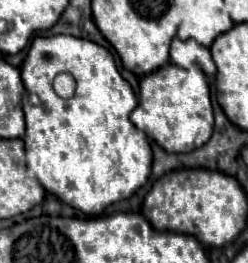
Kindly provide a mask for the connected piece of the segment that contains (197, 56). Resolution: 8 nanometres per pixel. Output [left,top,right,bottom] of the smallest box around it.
[170,37,216,75]

